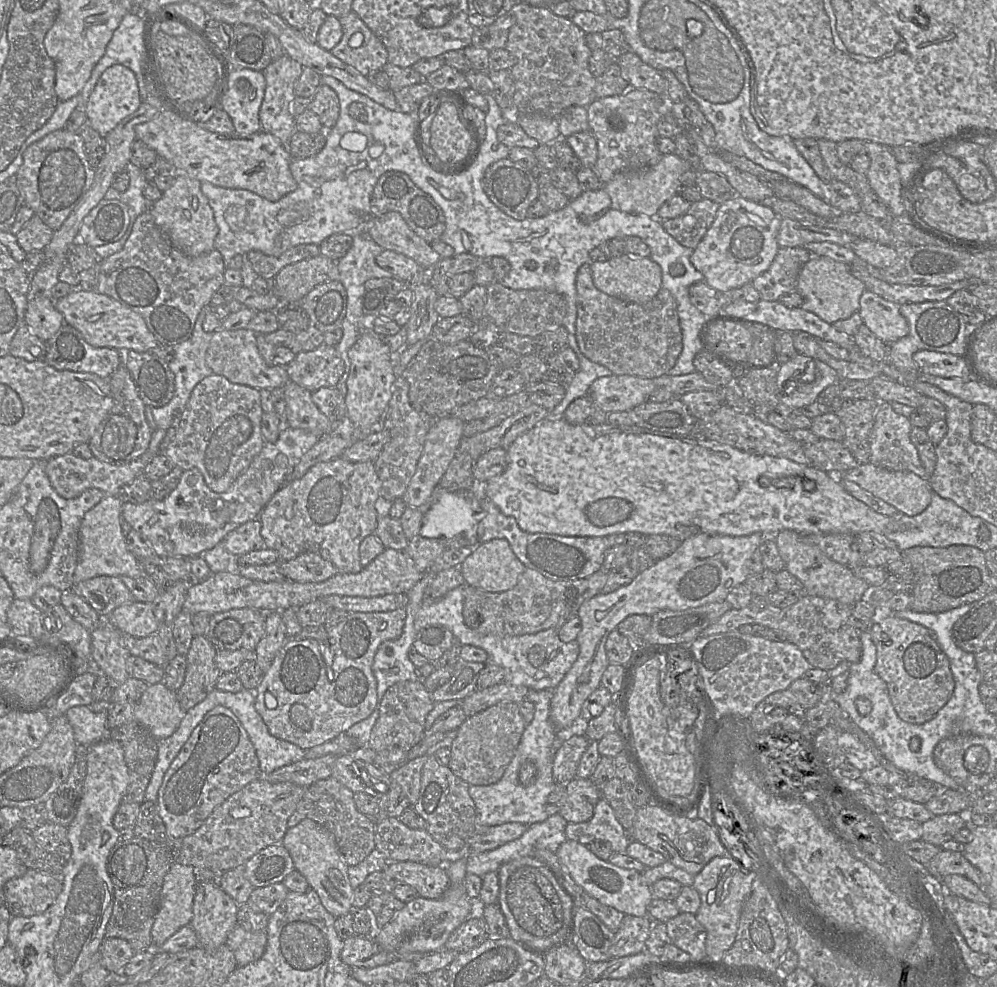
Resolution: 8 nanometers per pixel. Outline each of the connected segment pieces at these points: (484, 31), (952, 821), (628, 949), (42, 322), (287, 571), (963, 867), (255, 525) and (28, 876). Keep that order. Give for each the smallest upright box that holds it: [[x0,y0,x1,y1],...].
[[471,12,515,51],[922,814,968,846],[610,915,651,958],[25,298,64,342],[279,552,338,582],[927,850,981,887],[222,518,266,557],[3,869,63,917]]

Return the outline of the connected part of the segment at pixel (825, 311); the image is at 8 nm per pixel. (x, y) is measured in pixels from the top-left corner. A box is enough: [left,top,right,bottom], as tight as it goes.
[796,256,865,325]

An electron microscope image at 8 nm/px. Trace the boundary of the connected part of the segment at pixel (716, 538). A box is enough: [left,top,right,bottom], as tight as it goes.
[550,532,764,741]

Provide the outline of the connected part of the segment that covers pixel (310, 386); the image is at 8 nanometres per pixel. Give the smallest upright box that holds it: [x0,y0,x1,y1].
[285,343,344,393]

